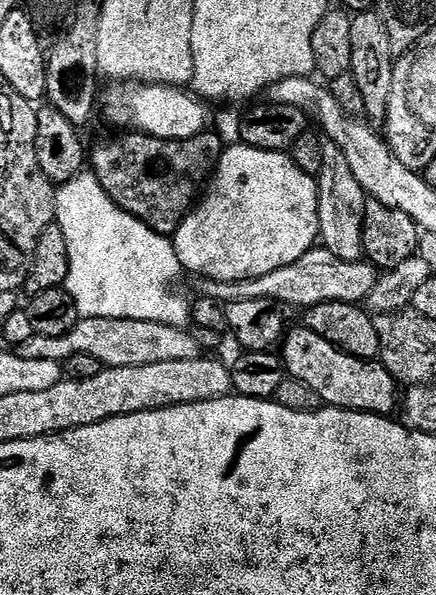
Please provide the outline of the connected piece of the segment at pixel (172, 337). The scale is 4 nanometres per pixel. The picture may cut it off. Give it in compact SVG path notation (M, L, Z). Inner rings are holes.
M80 318L75 326L61 336L37 336L33 334L18 346L18 354L22 358L38 358L39 360L59 360L67 362L71 356L89 356L97 360L97 365L109 368L122 366L150 366L154 362L189 361L203 355L204 348L185 329L171 324L158 322L142 322L141 320L119 320L118 318Z

